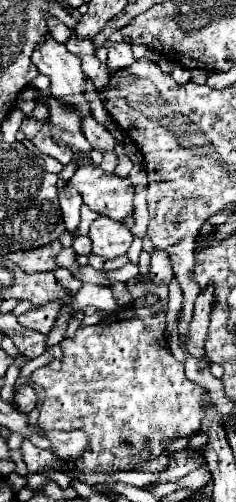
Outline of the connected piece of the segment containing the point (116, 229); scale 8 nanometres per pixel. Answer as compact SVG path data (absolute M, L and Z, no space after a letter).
M100 215L90 225L90 239L92 239L92 253L108 261L126 255L134 237L124 223Z

